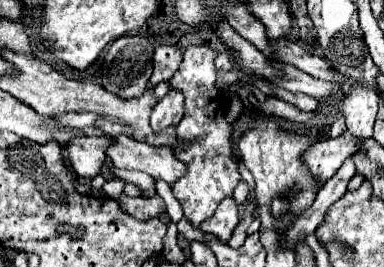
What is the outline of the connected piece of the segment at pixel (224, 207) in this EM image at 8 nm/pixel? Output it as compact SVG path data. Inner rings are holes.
M225 197L221 201L221 205L217 207L215 215L209 217L207 221L203 221L203 225L199 225L205 233L211 233L215 237L219 237L223 243L229 241L233 229L239 223L239 203L233 197Z

